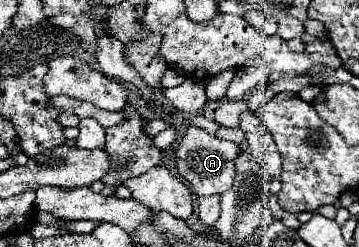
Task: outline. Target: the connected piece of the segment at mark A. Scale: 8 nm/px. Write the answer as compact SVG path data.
M191 126L177 146L175 166L177 166L177 172L185 178L185 182L193 188L197 196L213 196L213 194L221 196L223 192L227 192L233 186L235 160L239 158L239 154L241 154L239 144L217 140L215 136L207 134L205 130Z

